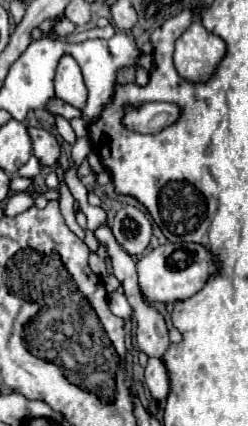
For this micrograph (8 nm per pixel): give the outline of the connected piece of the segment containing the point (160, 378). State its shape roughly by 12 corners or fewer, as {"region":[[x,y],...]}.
{"region":[[149,359],[145,383],[157,401],[169,393],[169,377],[161,359]]}

